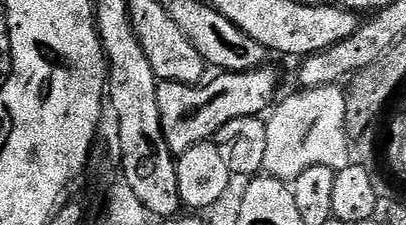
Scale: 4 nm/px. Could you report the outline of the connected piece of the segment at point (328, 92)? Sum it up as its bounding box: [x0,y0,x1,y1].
[264,85,351,183]

